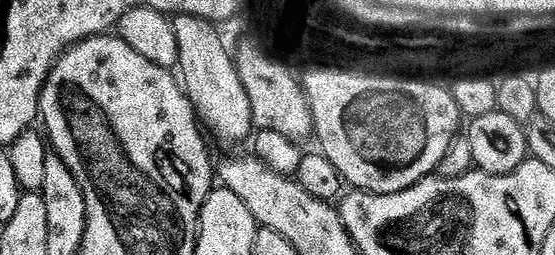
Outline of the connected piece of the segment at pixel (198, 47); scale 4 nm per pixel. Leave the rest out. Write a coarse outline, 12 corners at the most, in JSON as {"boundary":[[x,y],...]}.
{"boundary":[[172,20],[178,76],[228,144],[254,132],[250,94],[215,23]]}

